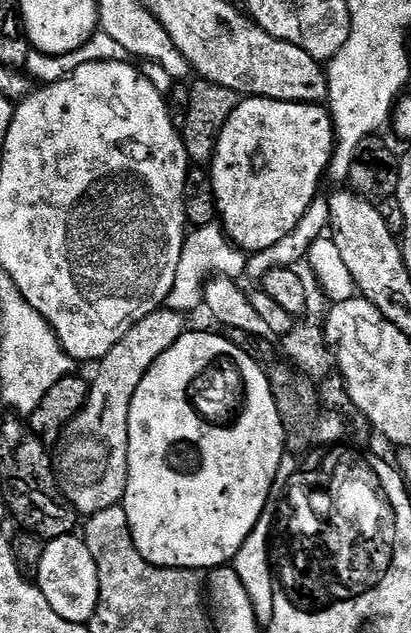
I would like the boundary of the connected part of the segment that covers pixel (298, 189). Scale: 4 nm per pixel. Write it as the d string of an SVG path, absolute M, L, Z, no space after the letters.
M242 98L223 125L212 152L216 214L226 235L246 253L278 244L295 229L319 195L317 186L329 170L334 146L333 117L324 106Z

